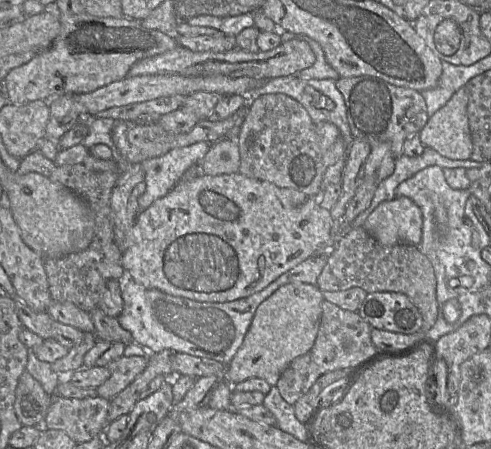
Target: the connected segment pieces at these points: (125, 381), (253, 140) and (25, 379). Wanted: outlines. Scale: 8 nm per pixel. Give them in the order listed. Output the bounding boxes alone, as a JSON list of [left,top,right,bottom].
[[97,355,149,401],[238,94,325,196],[14,370,54,426]]

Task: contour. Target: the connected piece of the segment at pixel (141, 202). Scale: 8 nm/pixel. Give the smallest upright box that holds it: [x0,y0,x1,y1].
[138,141,210,213]

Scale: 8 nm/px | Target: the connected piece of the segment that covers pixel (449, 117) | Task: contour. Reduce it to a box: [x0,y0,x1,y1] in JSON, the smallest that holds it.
[419,86,473,160]

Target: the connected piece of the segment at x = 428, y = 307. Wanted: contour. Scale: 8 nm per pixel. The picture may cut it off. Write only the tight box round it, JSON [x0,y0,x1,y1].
[316,227,439,334]

